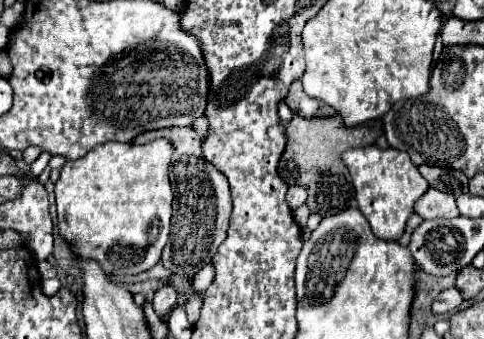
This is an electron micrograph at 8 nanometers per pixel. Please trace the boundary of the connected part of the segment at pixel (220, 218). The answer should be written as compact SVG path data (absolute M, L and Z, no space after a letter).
M171 127L171 129L157 129L157 131L147 131L137 135L137 141L153 141L153 139L169 139L175 147L173 151L173 161L169 167L169 179L171 179L171 187L175 193L173 199L173 223L171 223L171 241L169 245L163 249L163 265L179 275L189 275L193 277L203 265L211 263L213 255L217 253L219 245L227 239L227 229L229 229L229 215L231 215L231 195L229 195L229 183L225 179L225 175L221 171L217 171L205 157L201 151L201 139L199 135L193 131L193 127Z

